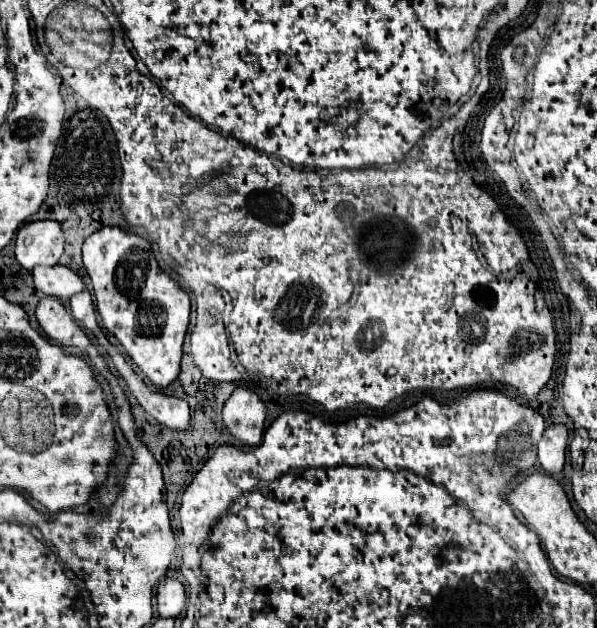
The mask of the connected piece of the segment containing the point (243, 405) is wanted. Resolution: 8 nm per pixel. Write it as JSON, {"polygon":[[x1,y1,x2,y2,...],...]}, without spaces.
{"polygon":[[237,387,223,407,223,423,245,447,259,445,265,425,265,405,249,389]]}

